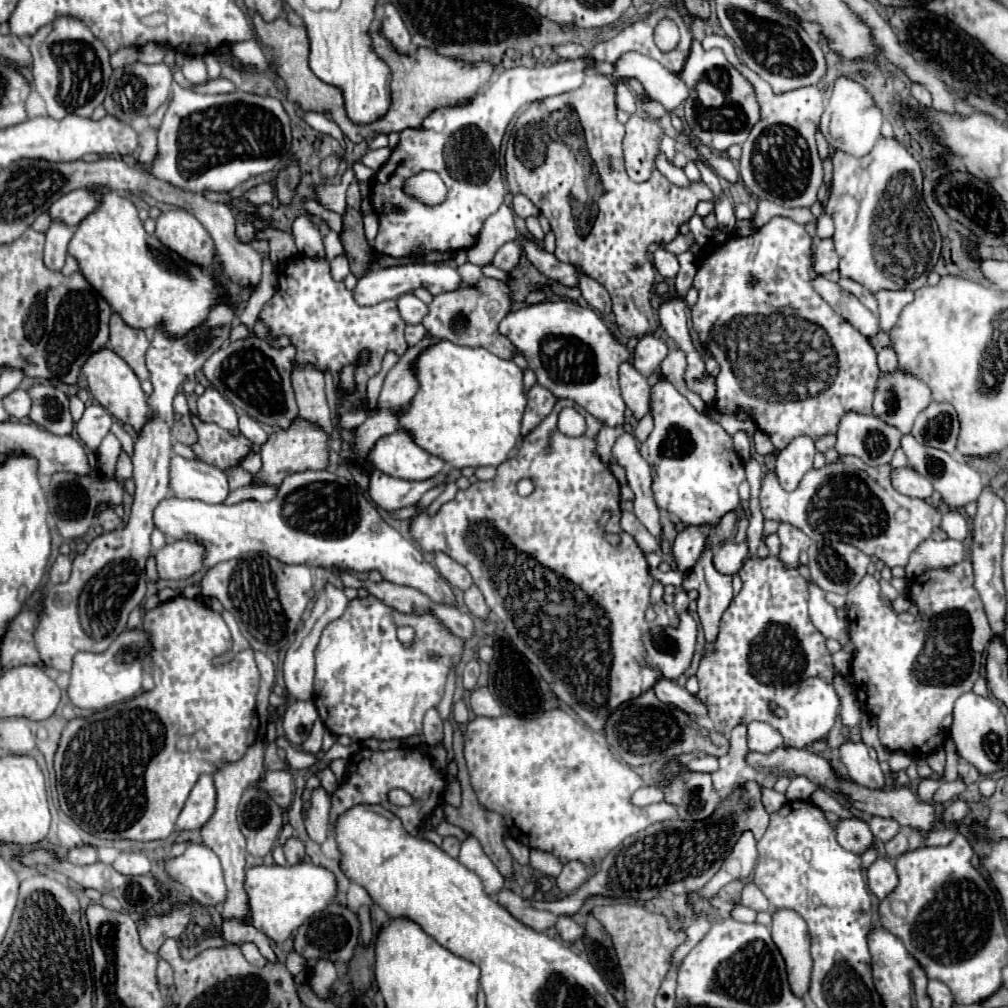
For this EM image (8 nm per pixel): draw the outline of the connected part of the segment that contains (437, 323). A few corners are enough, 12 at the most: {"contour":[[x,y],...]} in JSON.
{"contour":[[459,266],[459,288],[433,298],[433,338],[519,350],[497,328],[513,306],[509,286],[479,266]]}

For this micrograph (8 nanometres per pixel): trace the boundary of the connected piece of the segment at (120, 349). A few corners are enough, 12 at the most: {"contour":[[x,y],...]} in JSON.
{"contour":[[111,316],[107,346],[147,380],[145,330],[127,326]]}

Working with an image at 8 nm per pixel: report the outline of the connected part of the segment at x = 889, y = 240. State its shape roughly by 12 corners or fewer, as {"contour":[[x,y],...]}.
{"contour":[[895,138],[833,154],[841,276],[919,290],[941,234]]}

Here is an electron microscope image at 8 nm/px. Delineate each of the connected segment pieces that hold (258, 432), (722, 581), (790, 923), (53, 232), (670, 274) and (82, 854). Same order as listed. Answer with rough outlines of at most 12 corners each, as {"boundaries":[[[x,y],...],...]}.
{"boundaries":[[[239,416],[239,430],[255,446],[265,444],[267,430],[247,416]],[[713,552],[685,572],[683,590],[697,590],[705,640],[717,638],[733,598],[731,576],[713,568]],[[775,910],[771,934],[787,962],[791,992],[805,996],[813,968],[809,930]],[[53,222],[45,240],[45,266],[61,270],[73,228]],[[659,248],[653,264],[663,278],[675,278],[679,260],[675,254]],[[93,846],[71,848],[65,856],[71,864],[93,864]]]}

